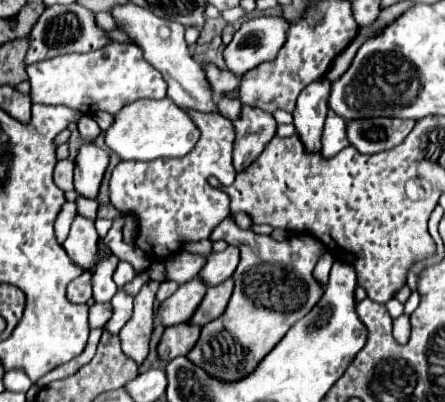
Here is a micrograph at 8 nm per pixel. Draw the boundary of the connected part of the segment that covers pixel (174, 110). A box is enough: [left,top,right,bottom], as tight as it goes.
[106,99,200,161]

